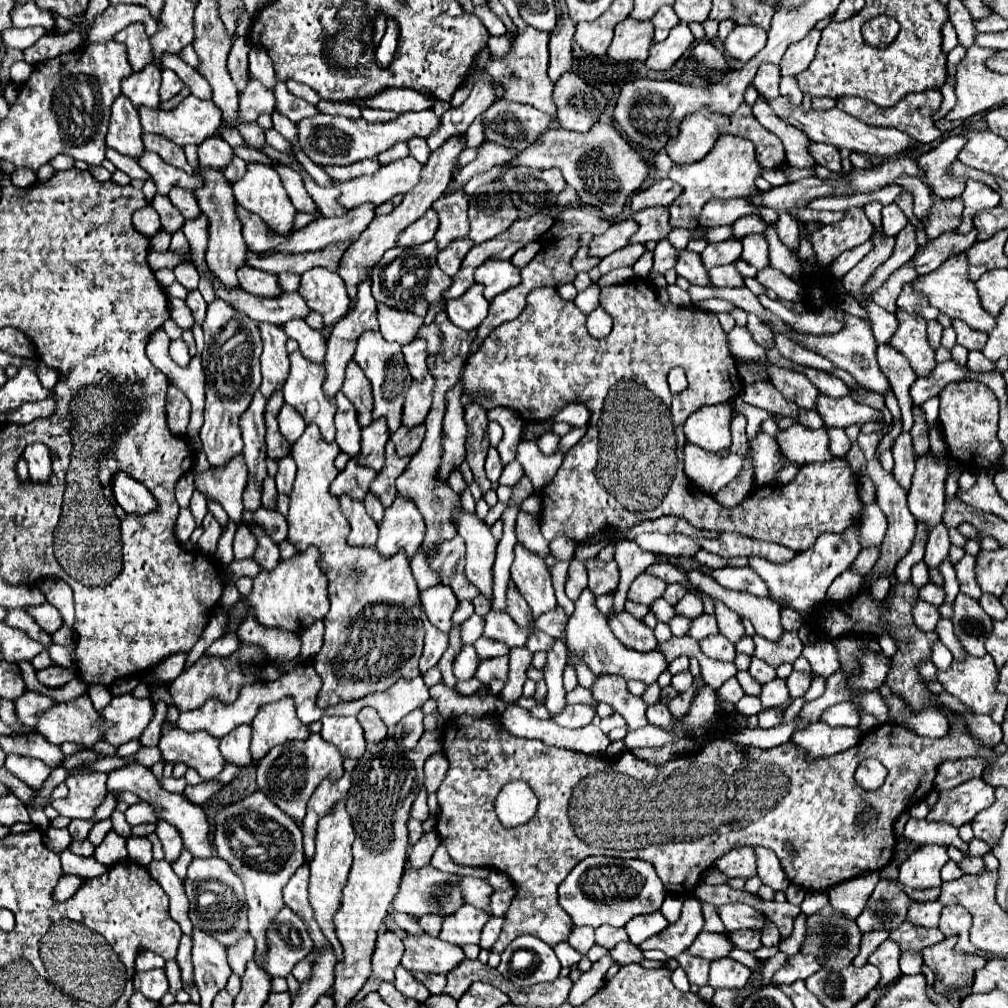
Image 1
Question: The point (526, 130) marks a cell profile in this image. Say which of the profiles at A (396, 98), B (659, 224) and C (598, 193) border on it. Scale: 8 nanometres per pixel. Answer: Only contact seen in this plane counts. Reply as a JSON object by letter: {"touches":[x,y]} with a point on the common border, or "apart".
{"A":"apart","B":"apart","C":{"touches":[537,139]}}

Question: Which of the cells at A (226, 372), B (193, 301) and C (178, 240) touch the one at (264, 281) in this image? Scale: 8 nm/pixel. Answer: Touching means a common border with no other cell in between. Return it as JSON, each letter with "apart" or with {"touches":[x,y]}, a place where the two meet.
{"A":"apart","B":"apart","C":"apart"}

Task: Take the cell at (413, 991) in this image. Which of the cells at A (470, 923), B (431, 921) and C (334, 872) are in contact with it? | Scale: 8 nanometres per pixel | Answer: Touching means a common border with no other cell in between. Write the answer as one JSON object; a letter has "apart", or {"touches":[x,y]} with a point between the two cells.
{"A":"apart","B":"apart","C":"apart"}

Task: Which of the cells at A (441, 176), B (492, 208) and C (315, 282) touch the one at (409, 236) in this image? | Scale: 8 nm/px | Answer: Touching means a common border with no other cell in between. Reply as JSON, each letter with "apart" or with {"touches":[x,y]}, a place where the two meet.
{"A":{"touches":[409,225]},"B":"apart","C":"apart"}

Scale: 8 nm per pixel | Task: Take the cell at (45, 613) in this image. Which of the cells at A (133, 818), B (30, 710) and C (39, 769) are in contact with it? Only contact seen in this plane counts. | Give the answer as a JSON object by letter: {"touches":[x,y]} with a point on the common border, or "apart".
{"A":"apart","B":"apart","C":"apart"}

